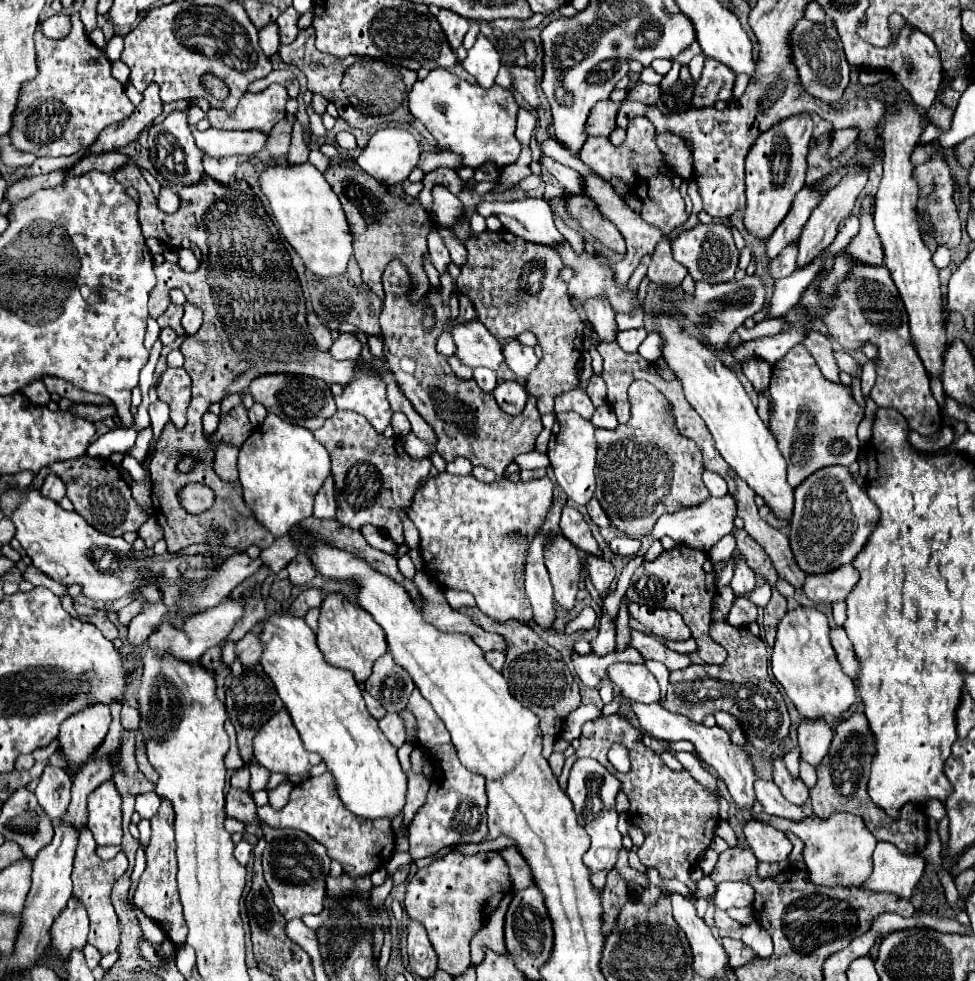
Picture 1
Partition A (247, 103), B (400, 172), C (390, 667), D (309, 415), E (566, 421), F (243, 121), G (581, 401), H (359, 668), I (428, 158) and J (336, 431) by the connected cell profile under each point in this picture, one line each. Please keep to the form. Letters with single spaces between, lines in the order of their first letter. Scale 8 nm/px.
A F
B
C
D
E
G
H
I
J

